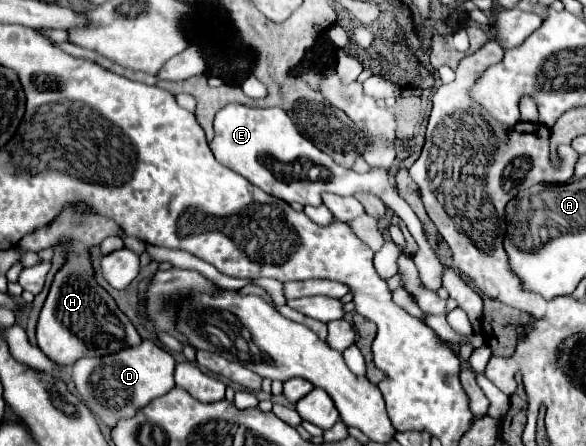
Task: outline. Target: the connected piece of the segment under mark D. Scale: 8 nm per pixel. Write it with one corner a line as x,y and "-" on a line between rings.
143,339
139,345
125,347
113,355
83,357
71,367
71,373
79,395
85,399
85,405
107,427
115,427
119,419
135,415
139,407
145,407
151,399
171,391
171,387
175,385
173,369
175,369
173,355
159,347
157,343

